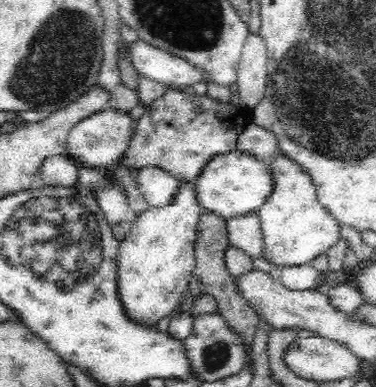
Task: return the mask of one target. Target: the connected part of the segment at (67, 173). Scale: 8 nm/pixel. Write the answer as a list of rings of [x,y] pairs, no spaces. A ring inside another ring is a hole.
[[[69,156],[48,157],[39,167],[39,184],[44,186],[71,186],[78,179],[80,165]]]

